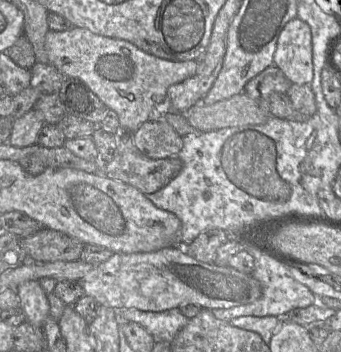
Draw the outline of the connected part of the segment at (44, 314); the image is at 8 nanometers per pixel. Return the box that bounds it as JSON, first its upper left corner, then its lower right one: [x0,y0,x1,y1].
[16,280,50,329]

